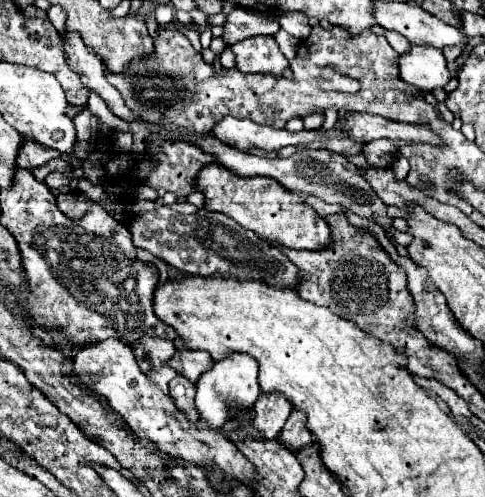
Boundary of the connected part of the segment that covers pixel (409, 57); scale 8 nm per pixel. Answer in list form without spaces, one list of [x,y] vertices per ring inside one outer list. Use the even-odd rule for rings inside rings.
[[[411,46],[409,52],[401,54],[399,72],[403,82],[423,92],[443,88],[451,80],[443,52],[427,46]]]

